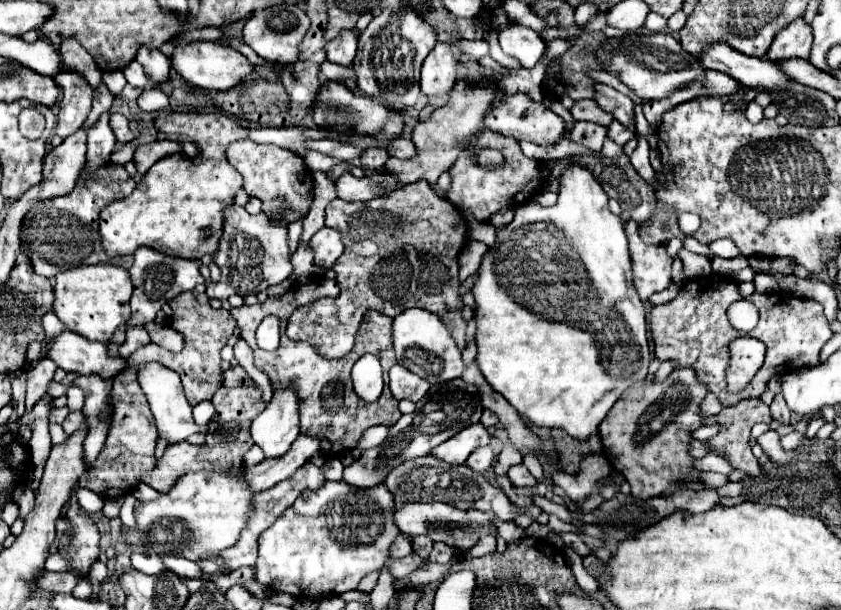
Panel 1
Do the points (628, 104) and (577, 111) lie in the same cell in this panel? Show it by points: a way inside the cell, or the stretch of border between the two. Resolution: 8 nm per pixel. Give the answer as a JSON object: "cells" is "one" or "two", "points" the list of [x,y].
{"cells":"two","points":[[594,98],[604,111],[614,116],[614,120]]}

